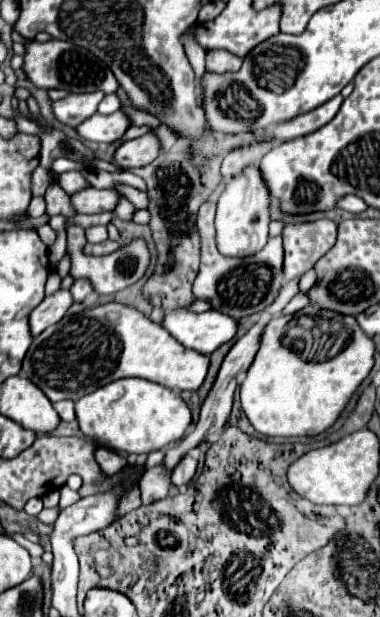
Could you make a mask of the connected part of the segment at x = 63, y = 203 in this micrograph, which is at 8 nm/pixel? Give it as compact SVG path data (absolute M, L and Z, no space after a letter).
M53 182L47 192L45 192L45 200L47 200L47 214L63 214L65 218L73 216L73 208L69 204L69 194L57 184Z

